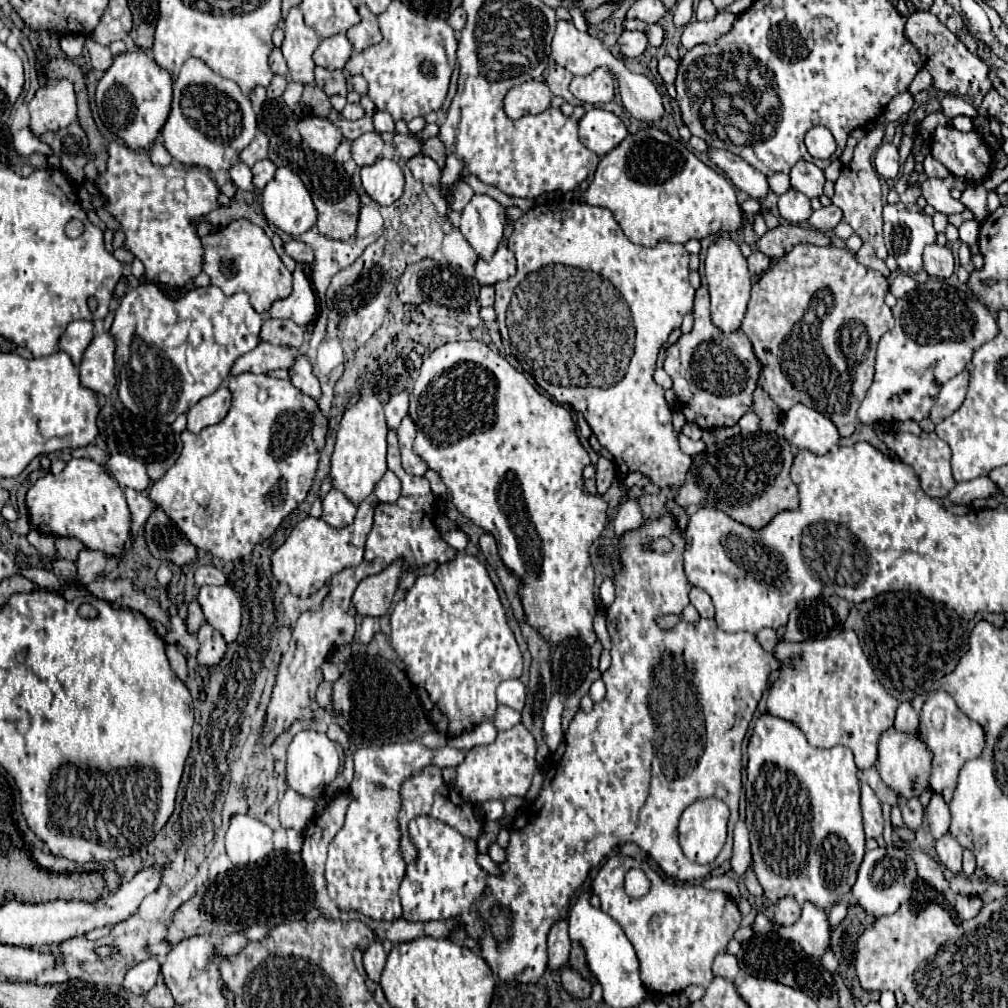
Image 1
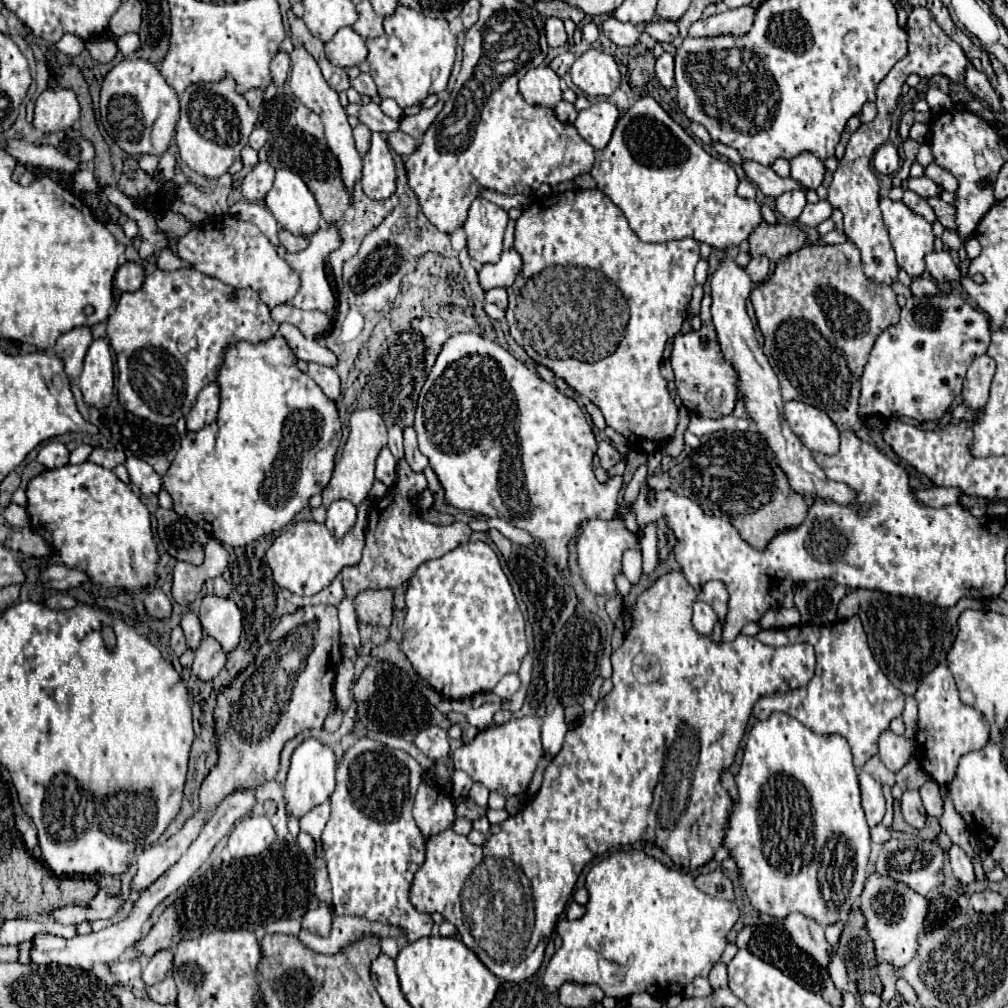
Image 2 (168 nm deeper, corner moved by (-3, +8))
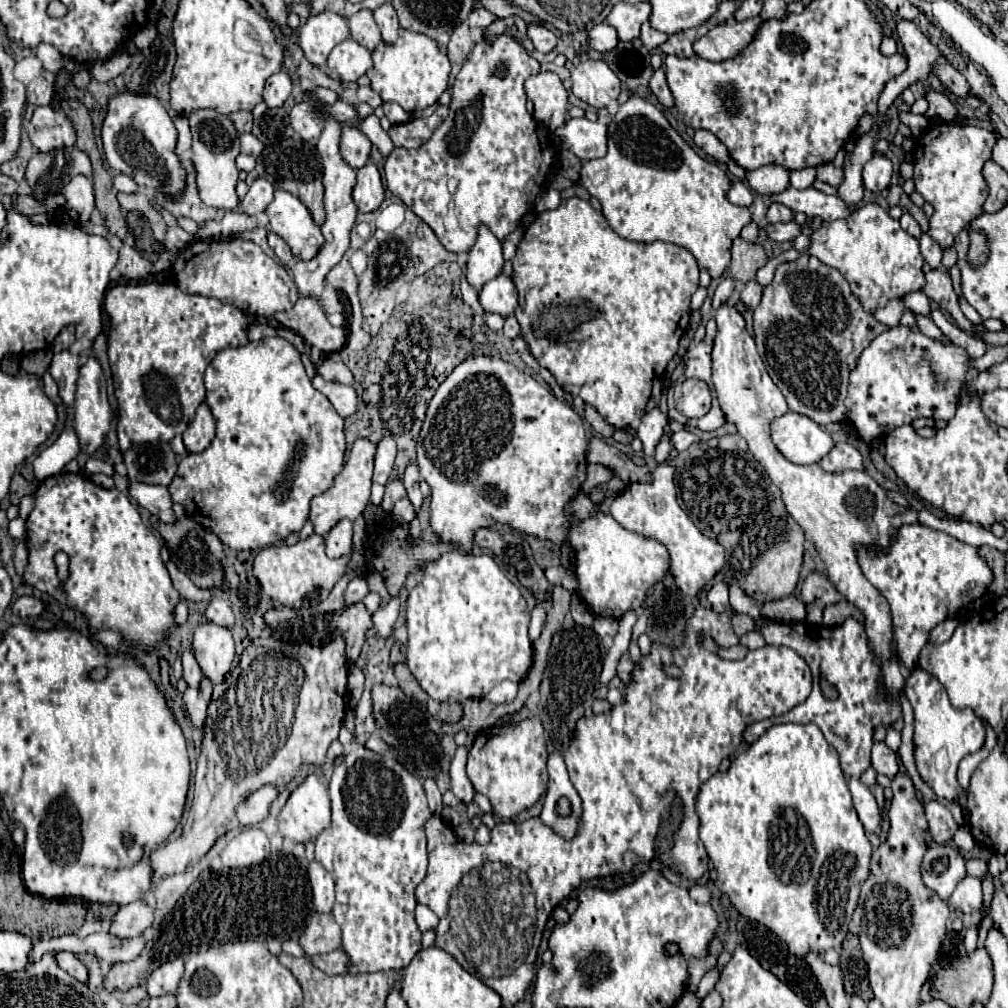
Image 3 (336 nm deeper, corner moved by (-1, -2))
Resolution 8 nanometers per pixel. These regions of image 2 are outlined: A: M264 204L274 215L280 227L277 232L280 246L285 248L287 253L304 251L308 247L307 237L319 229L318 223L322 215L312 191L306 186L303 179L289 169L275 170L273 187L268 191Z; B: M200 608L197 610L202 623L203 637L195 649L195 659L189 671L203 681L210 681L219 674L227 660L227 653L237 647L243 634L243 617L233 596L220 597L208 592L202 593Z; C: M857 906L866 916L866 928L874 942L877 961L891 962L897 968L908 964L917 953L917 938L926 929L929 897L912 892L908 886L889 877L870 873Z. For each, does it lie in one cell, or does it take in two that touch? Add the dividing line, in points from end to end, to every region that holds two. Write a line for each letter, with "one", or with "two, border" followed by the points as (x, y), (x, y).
A: two, border (280, 228), (285, 228), (293, 234), (306, 238)
B: two, border (203, 634), (206, 633), (212, 636), (226, 653)
C: one

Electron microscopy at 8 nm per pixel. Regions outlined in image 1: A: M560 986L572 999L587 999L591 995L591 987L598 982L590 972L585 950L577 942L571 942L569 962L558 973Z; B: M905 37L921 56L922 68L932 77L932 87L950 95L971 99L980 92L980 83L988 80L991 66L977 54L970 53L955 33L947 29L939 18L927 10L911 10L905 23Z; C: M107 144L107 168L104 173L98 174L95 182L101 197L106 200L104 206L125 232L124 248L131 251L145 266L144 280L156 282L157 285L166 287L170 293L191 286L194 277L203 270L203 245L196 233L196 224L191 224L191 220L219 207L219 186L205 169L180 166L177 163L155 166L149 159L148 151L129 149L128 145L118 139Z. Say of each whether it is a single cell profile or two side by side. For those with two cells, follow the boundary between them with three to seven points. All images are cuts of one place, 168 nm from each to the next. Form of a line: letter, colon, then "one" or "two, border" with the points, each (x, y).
A: two, border (565, 966), (576, 970), (592, 984)
B: one
C: one

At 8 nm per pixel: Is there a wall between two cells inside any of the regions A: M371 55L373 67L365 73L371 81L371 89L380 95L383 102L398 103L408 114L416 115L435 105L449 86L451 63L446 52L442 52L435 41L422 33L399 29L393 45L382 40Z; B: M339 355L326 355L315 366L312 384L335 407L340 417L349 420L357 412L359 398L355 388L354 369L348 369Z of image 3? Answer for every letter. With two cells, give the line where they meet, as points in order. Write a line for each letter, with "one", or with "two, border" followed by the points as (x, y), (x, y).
A: one
B: two, border (316, 374), (318, 373), (327, 380), (354, 386)

